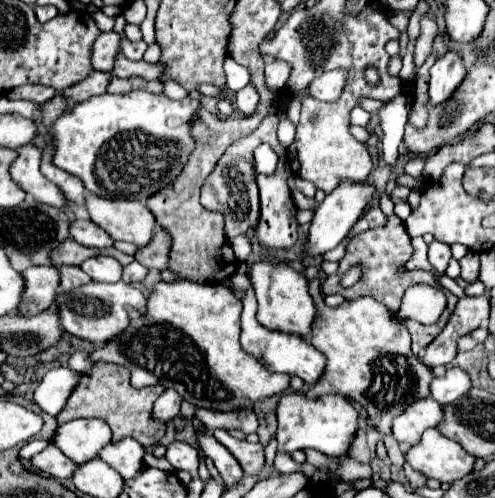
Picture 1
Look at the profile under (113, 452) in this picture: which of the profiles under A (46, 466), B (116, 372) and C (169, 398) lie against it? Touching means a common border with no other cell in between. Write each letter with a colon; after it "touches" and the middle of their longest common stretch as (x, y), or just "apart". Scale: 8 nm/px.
A: apart
B: touches (133, 439)
C: apart

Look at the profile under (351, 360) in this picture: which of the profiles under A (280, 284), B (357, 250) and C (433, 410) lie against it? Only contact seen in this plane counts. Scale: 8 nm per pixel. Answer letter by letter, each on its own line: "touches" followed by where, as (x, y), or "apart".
A: touches (314, 313)
B: touches (373, 299)
C: touches (403, 409)

